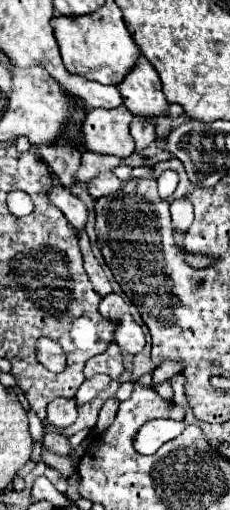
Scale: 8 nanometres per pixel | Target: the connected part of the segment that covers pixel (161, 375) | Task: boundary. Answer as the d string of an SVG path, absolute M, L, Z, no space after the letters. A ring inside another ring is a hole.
M170 361L164 363L164 365L160 365L160 367L156 367L154 373L152 373L152 383L150 383L150 387L156 389L156 385L168 381L172 375L176 375L176 373L180 373L180 371L182 371L182 365L170 363Z

